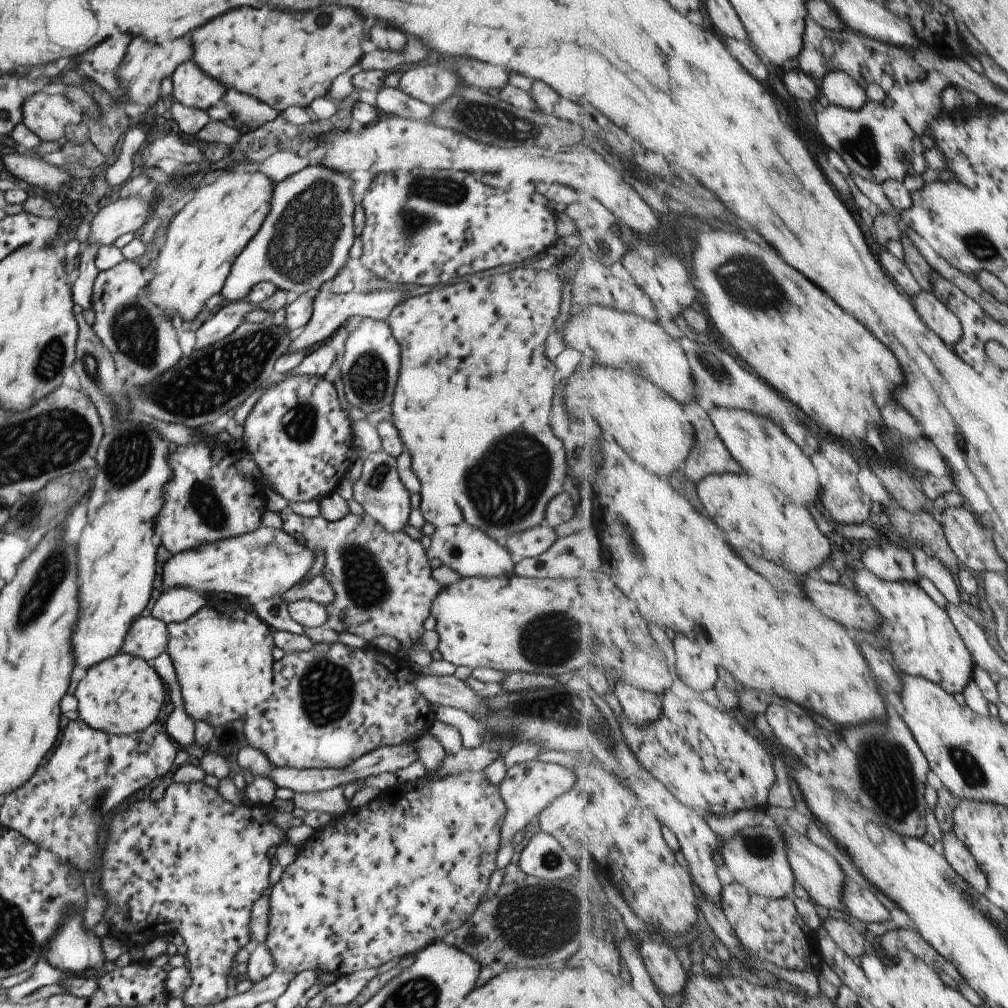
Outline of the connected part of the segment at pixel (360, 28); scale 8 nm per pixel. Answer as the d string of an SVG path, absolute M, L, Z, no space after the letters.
M317 6L305 12L281 12L279 10L255 10L237 8L213 18L205 26L191 34L193 42L193 62L208 77L218 80L226 88L245 92L275 108L281 114L289 106L309 106L317 96L325 96L329 84L349 70L361 58L361 40L367 36L363 18L349 8L341 6Z

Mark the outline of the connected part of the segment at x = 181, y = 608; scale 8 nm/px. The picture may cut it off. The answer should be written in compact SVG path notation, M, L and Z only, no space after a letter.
M169 587L163 590L151 609L150 615L168 625L180 623L197 612L208 597L183 587Z

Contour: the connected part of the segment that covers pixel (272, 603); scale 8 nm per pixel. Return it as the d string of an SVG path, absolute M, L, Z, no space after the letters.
M277 596L269 597L252 604L252 611L273 631L280 630L301 635L303 627L289 616L286 603Z

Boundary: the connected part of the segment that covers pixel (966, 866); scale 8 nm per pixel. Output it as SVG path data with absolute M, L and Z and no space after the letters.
M955 832L942 833L939 845L953 868L979 893L987 890L988 878L986 872L979 866L966 844L959 840Z

